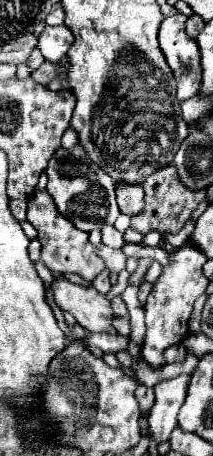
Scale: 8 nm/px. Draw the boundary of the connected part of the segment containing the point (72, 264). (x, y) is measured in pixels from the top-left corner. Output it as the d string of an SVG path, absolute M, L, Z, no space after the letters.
M36 192L34 198L28 200L28 222L38 230L38 240L42 244L42 262L48 266L50 272L54 274L74 272L86 280L94 280L106 268L104 260L90 244L88 232L78 230L70 220L62 218L48 192Z

